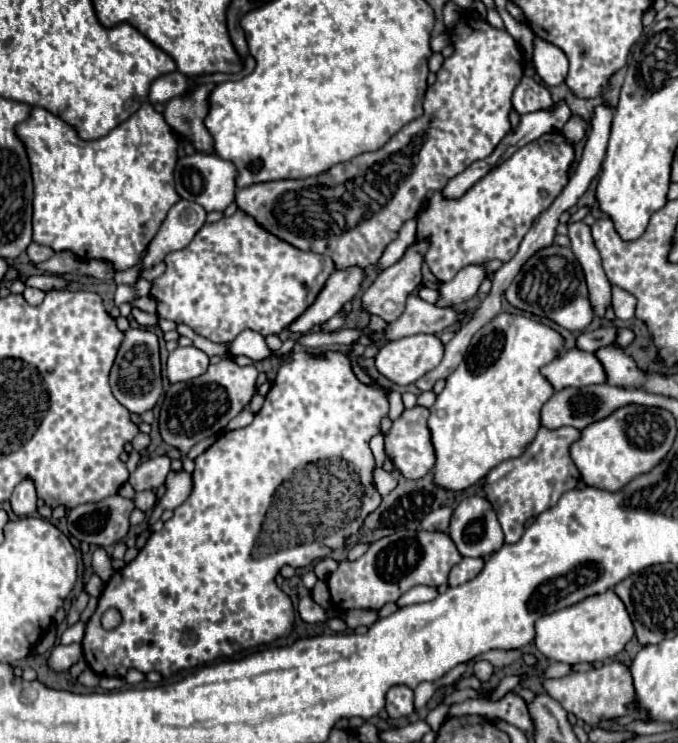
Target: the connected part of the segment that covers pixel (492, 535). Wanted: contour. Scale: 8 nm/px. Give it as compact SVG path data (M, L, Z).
M478 495L464 497L458 503L458 507L454 509L452 519L450 519L448 535L452 537L452 541L456 543L458 551L464 557L488 557L488 555L492 555L494 551L498 551L504 545L504 533L502 533L502 527L498 523L496 511L492 509L488 499L478 497Z

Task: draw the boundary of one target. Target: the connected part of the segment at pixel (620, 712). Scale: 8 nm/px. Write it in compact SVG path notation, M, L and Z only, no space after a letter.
M610 661L610 663L590 669L586 673L570 673L570 675L564 675L558 679L546 679L542 683L542 687L568 713L576 715L590 727L596 727L602 719L618 719L618 717L632 715L636 711L636 707L632 705L632 703L636 703L632 673L630 673L628 665L624 665L622 661Z

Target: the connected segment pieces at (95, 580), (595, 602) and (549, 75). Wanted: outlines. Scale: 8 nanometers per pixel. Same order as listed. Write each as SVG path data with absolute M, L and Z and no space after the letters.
M93 573L86 582L84 590L89 596L98 598L104 588L104 585L105 582L98 575Z
M608 589L602 595L592 595L582 603L554 611L536 621L536 647L552 661L562 663L600 663L616 657L624 645L634 637L632 619L622 603L622 599Z
M534 37L534 67L542 83L554 87L564 83L568 73L568 59L556 45Z

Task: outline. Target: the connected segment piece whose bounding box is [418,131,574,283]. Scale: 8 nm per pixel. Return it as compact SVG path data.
M550 131L520 147L460 199L444 199L440 191L432 193L428 205L418 215L418 237L430 237L430 251L426 253L430 271L446 283L468 265L484 265L492 259L510 261L534 219L546 211L566 187L572 163L574 147L560 131Z

